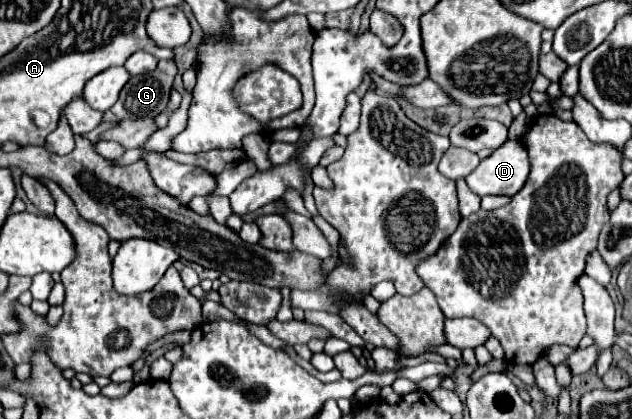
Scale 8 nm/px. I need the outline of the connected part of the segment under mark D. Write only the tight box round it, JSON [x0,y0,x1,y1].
[467,141,529,197]

